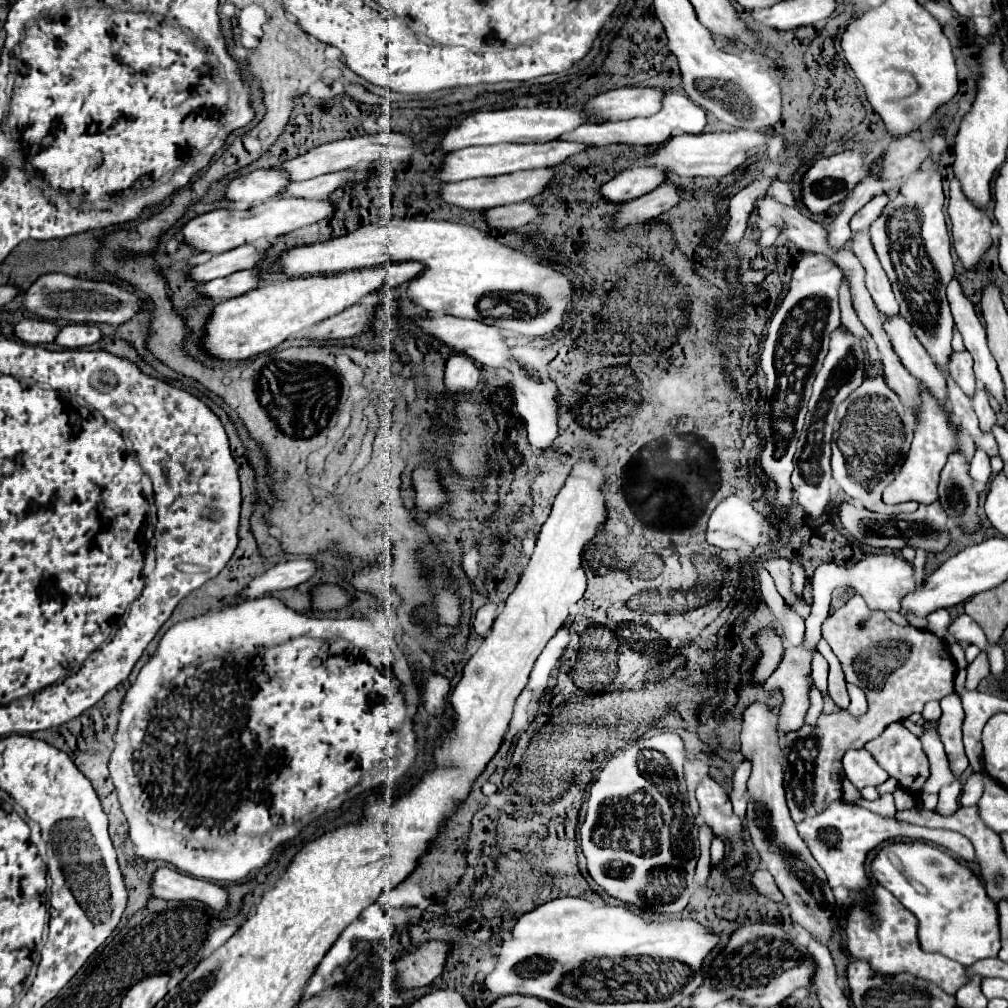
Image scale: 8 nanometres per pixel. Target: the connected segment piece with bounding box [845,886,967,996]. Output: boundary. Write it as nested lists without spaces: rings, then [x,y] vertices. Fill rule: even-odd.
[[[875,886],[873,890],[875,900],[867,906],[855,904],[849,910],[847,916],[847,950],[851,956],[859,960],[867,960],[871,968],[883,976],[895,976],[901,972],[909,972],[913,976],[925,978],[941,986],[947,994],[955,994],[959,986],[967,982],[965,968],[943,954],[929,954],[921,950],[919,940],[917,940],[917,918],[901,906],[901,902],[887,892],[883,886]]]

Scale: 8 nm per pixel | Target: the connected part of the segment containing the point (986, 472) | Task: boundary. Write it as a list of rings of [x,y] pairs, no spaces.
[[[975,446],[975,454],[971,458],[971,478],[977,482],[989,482],[991,476],[991,464],[989,464],[989,456]]]

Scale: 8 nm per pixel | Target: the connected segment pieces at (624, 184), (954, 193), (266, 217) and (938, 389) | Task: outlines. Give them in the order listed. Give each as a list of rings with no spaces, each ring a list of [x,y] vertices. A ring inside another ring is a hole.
[[[635,166],[623,170],[613,180],[609,180],[601,188],[601,194],[609,202],[631,202],[665,182],[667,170],[661,170],[659,166]]]
[[[951,180],[949,188],[949,216],[953,224],[953,246],[963,262],[965,270],[975,270],[983,260],[983,254],[993,246],[991,220],[975,208],[961,192],[957,180]]]
[[[271,198],[261,206],[249,210],[227,210],[219,208],[203,216],[193,218],[181,232],[189,240],[189,246],[199,252],[227,252],[243,244],[253,244],[259,240],[273,240],[285,236],[303,226],[315,224],[329,214],[333,214],[335,204],[331,200],[305,200],[305,198]]]
[[[883,316],[883,326],[885,332],[891,338],[891,344],[895,348],[895,352],[899,354],[903,366],[925,386],[929,388],[929,392],[935,394],[935,398],[939,398],[943,408],[949,408],[947,402],[947,384],[945,384],[945,376],[943,372],[937,368],[937,364],[933,362],[933,358],[925,352],[925,348],[921,346],[921,342],[913,336],[913,330],[909,326],[909,322],[905,322],[905,318],[895,316],[895,318],[885,318]]]

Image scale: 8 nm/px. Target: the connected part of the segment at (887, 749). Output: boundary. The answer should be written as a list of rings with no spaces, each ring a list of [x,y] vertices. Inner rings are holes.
[[[895,722],[891,724],[879,738],[871,740],[865,744],[865,748],[873,754],[873,758],[879,762],[879,766],[899,782],[899,786],[903,786],[903,790],[907,790],[911,796],[919,796],[923,790],[923,784],[929,778],[929,760],[927,754],[921,748],[921,742],[915,734],[911,734],[903,724]],[[923,774],[923,782],[915,782],[919,776]]]

